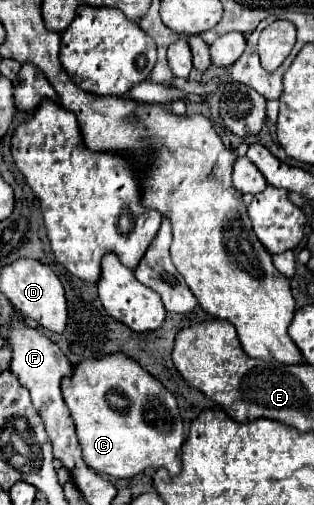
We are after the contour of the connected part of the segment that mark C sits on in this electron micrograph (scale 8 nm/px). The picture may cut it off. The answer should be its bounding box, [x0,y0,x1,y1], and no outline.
[62,354,184,478]

